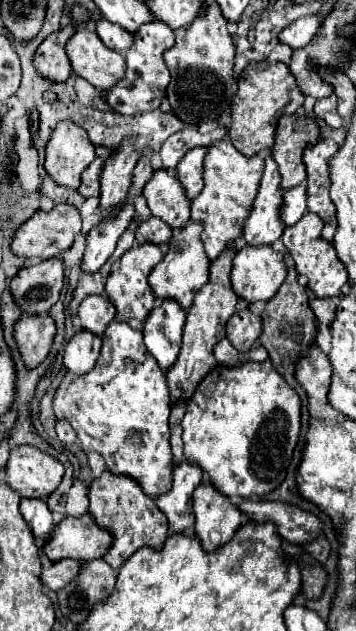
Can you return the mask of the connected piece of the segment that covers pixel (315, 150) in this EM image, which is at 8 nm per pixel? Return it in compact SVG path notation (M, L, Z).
M319 138L317 144L305 148L303 162L307 166L307 210L319 214L325 220L321 236L333 240L337 222L335 222L335 204L329 198L331 178L327 174L327 160L337 154L339 146L333 138Z

